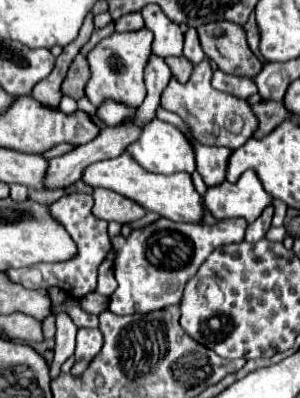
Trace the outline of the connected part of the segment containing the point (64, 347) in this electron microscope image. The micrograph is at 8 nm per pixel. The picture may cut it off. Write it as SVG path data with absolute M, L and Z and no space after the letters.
M57 314L57 334L55 334L55 358L51 362L51 378L59 376L61 364L73 354L75 350L75 334L77 326L67 314Z

